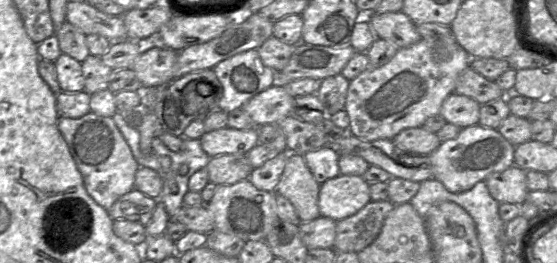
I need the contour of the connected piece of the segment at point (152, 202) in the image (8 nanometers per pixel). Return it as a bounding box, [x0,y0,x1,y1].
[107,188,156,226]

